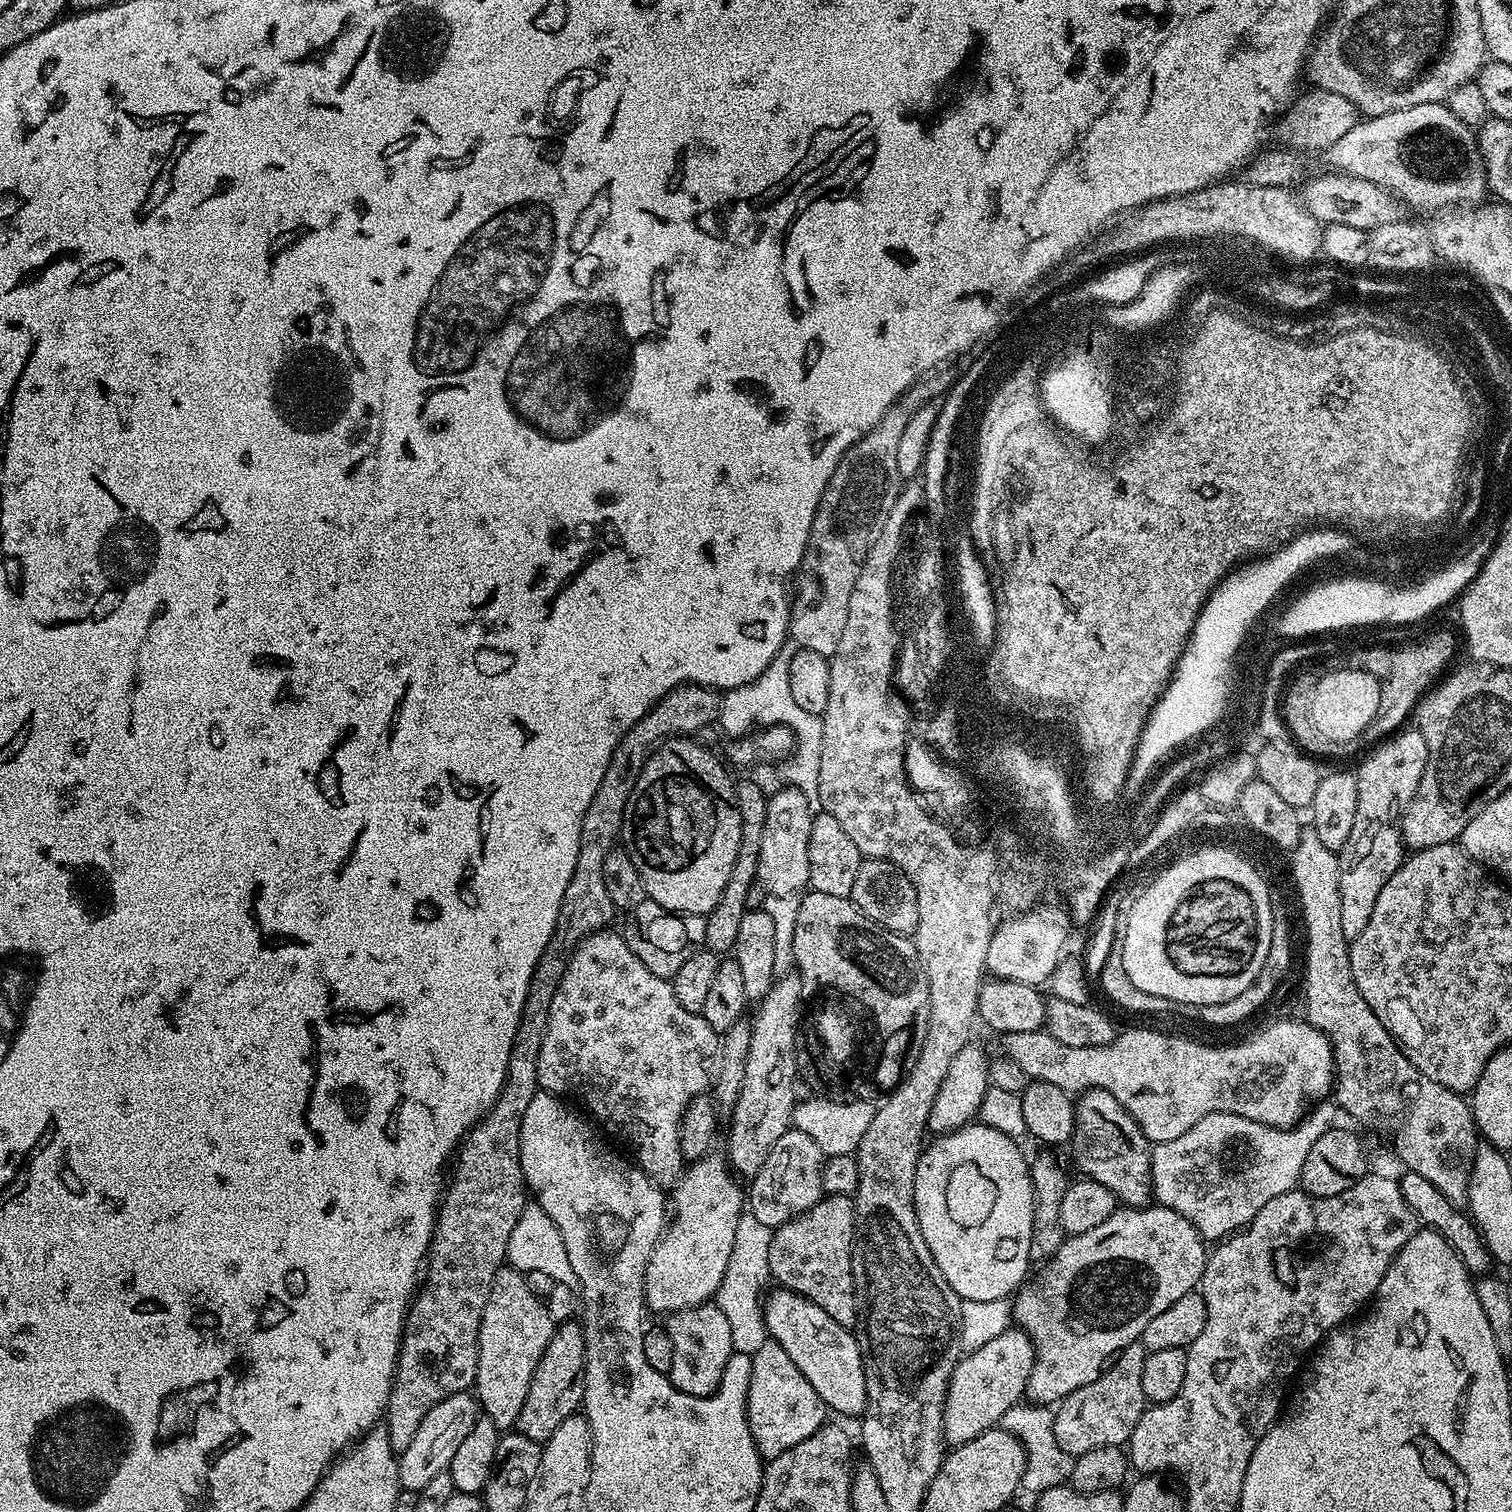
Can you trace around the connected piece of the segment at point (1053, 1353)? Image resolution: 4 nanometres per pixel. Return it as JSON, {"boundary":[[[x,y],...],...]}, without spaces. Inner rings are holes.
{"boundary":[[[1120,1206],[1117,1207],[1114,1214],[1110,1214],[1110,1218],[1106,1218],[1106,1222],[1094,1226],[1094,1230],[1086,1230],[1077,1236],[1068,1236],[1058,1252],[1051,1256],[1047,1264],[1037,1271],[1040,1273],[1037,1274],[1036,1280],[1029,1279],[1015,1293],[1014,1299],[1011,1301],[1015,1323],[1028,1335],[1030,1342],[1036,1347],[1036,1361],[1028,1379],[1027,1399],[1037,1406],[1052,1406],[1074,1390],[1086,1386],[1086,1382],[1094,1382],[1094,1378],[1100,1376],[1109,1361],[1119,1354],[1127,1344],[1135,1344],[1139,1341],[1142,1330],[1146,1330],[1146,1322],[1150,1322],[1150,1318],[1162,1314],[1162,1310],[1166,1310],[1166,1306],[1171,1306],[1175,1300],[1182,1298],[1182,1294],[1193,1291],[1199,1285],[1204,1273],[1206,1259],[1206,1248],[1204,1252],[1204,1247],[1206,1247],[1204,1237],[1189,1220],[1182,1218],[1182,1214],[1178,1214],[1174,1210],[1159,1206],[1145,1206],[1142,1208]]]}

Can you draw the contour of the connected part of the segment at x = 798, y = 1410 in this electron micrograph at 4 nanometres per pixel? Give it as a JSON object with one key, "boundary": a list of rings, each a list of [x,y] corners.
{"boundary":[[[775,1342],[763,1344],[751,1353],[748,1370],[748,1425],[761,1457],[771,1458],[798,1446],[802,1438],[810,1438],[826,1422],[826,1409],[818,1390],[806,1382],[802,1370],[790,1362],[790,1354]]]}

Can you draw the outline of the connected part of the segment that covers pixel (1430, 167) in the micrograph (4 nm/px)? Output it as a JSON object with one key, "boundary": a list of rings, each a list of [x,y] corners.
{"boundary":[[[1422,102],[1390,114],[1361,119],[1324,151],[1322,160],[1333,172],[1364,178],[1379,188],[1387,188],[1405,205],[1421,208],[1424,211],[1421,213],[1440,214],[1457,206],[1479,206],[1489,195],[1477,137],[1469,125],[1450,111],[1447,103]]]}

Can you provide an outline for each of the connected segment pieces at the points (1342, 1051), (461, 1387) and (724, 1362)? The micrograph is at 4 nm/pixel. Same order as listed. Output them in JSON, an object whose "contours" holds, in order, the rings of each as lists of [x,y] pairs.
{"contours":[[[[1320,842],[1303,848],[1290,860],[1292,880],[1300,895],[1300,912],[1304,915],[1304,932],[1308,935],[1308,965],[1304,968],[1304,1012],[1308,1023],[1314,1025],[1332,1044],[1336,1063],[1334,1100],[1339,1111],[1353,1116],[1360,1124],[1369,1124],[1380,1132],[1392,1135],[1392,1148],[1407,1171],[1422,1174],[1426,1182],[1442,1190],[1450,1202],[1463,1205],[1468,1198],[1468,1183],[1472,1159],[1478,1143],[1478,1129],[1472,1117],[1471,1103],[1461,1093],[1443,1088],[1426,1078],[1410,1063],[1396,1039],[1378,1022],[1378,1014],[1370,1010],[1366,998],[1358,990],[1350,970],[1349,937],[1342,934],[1342,902],[1340,901],[1340,858]]],[[[694,683],[680,684],[665,694],[625,736],[621,736],[610,758],[610,766],[606,766],[606,774],[602,774],[602,786],[598,786],[598,791],[594,794],[594,802],[590,802],[590,810],[586,810],[586,818],[582,818],[578,866],[574,866],[570,886],[566,886],[566,894],[560,903],[554,934],[534,970],[532,981],[528,983],[526,1006],[522,1010],[518,1034],[514,1034],[514,1046],[510,1050],[504,1088],[492,1107],[484,1113],[480,1123],[465,1135],[459,1145],[460,1161],[456,1164],[456,1173],[453,1176],[451,1173],[450,1183],[443,1193],[442,1203],[438,1208],[436,1229],[432,1232],[432,1245],[428,1247],[426,1275],[408,1309],[408,1317],[404,1319],[400,1356],[396,1359],[396,1378],[392,1382],[392,1393],[388,1395],[386,1409],[386,1427],[390,1434],[390,1446],[398,1454],[404,1452],[406,1446],[410,1446],[414,1434],[418,1434],[418,1426],[422,1426],[422,1418],[426,1418],[426,1414],[430,1414],[430,1410],[438,1406],[442,1398],[450,1398],[459,1392],[469,1391],[476,1383],[478,1334],[482,1326],[482,1314],[486,1310],[486,1302],[490,1298],[494,1278],[498,1270],[505,1267],[510,1234],[514,1234],[514,1226],[518,1226],[518,1218],[522,1218],[522,1210],[530,1200],[520,1161],[520,1131],[522,1117],[526,1115],[526,1110],[530,1106],[530,1098],[534,1098],[540,1088],[538,1050],[542,1046],[542,1038],[550,1018],[550,1002],[558,990],[558,982],[562,982],[562,974],[566,970],[569,958],[572,957],[572,951],[587,936],[592,936],[611,925],[608,923],[612,920],[614,909],[610,902],[610,894],[606,894],[602,866],[606,862],[606,854],[610,854],[610,850],[617,847],[621,839],[624,811],[630,794],[638,782],[638,774],[649,756],[664,743],[666,738],[691,737],[693,734],[700,734],[696,732],[702,731],[707,724],[715,725],[720,719],[721,699],[721,693],[717,689],[705,688],[702,684]]],[[[709,1302],[699,1304],[697,1308],[671,1313],[667,1320],[670,1342],[674,1342],[674,1366],[666,1373],[668,1379],[678,1390],[682,1390],[682,1394],[708,1396],[711,1392],[717,1392],[724,1382],[724,1371],[734,1353],[726,1314],[722,1314],[715,1302]]]]}

